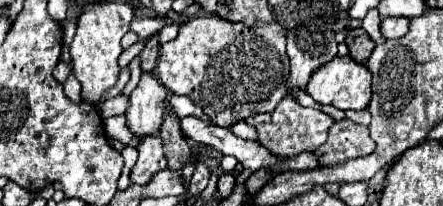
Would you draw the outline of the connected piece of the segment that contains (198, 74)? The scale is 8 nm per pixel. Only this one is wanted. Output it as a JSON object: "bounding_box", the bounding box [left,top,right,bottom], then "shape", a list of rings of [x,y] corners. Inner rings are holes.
{"bounding_box":[157,16,289,128],"shape":[[[215,16],[191,18],[189,22],[181,24],[175,40],[161,46],[157,76],[163,82],[163,86],[173,94],[189,96],[195,104],[199,104],[215,126],[229,128],[251,114],[273,112],[279,100],[287,96],[289,56],[285,52],[285,36],[287,30],[275,22],[273,24],[257,22],[255,26],[247,28],[243,24],[219,20]]]}

